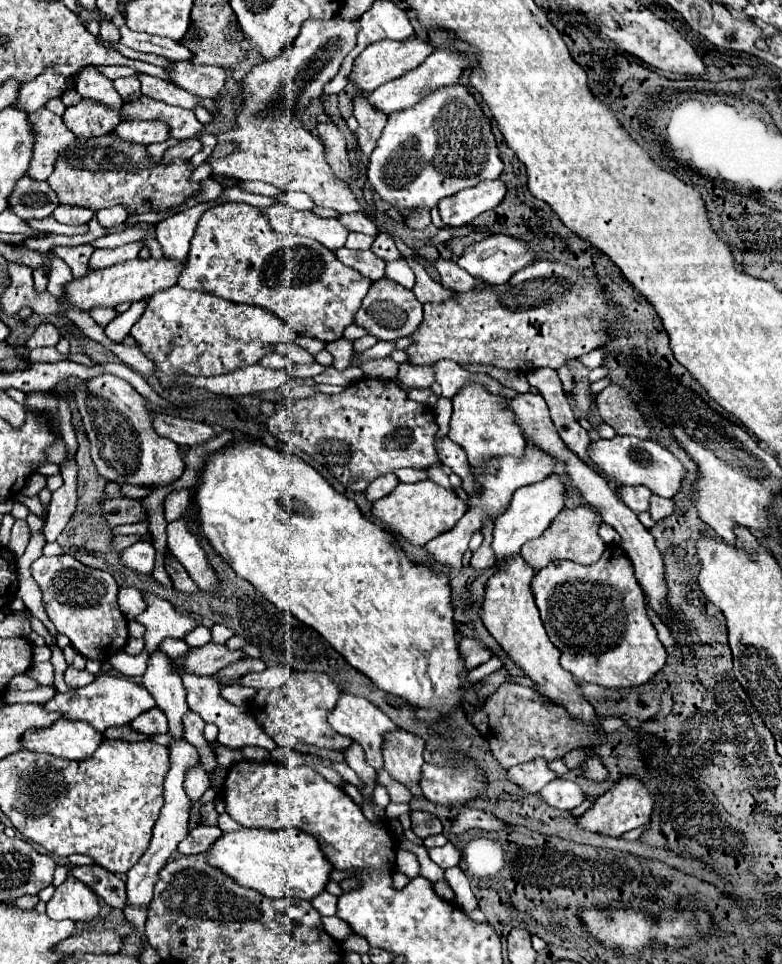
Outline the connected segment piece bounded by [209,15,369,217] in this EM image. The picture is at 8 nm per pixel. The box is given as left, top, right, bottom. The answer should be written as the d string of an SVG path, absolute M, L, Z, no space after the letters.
M339 15L325 21L307 19L293 47L285 49L285 55L253 67L243 79L243 107L237 113L235 129L219 133L219 141L235 141L239 149L229 157L209 159L213 175L225 175L237 181L263 181L283 191L303 191L311 195L319 207L331 207L339 213L361 211L369 217L351 187L335 177L331 165L323 157L323 143L319 137L305 131L299 121L301 109L321 95L323 85L333 79L345 55L355 47L359 29L361 25L357 19L343 19Z

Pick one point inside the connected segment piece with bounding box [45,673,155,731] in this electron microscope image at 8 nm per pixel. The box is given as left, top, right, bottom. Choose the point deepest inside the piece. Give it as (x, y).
(111, 699)

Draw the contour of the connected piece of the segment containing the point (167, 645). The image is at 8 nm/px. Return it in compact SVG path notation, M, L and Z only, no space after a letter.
M163 641L163 643L159 645L159 649L163 649L169 657L179 659L179 657L185 657L191 647L189 647L185 641Z

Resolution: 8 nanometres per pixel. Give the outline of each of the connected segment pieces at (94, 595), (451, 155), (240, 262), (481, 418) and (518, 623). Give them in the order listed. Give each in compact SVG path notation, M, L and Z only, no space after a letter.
M41 555L31 565L33 577L43 591L43 607L53 621L57 633L63 633L71 639L71 645L85 659L105 661L113 649L113 655L119 653L127 639L127 619L117 605L119 585L117 581L101 569L91 569L79 563L71 555L45 557Z
M445 85L427 93L417 105L389 117L377 147L367 163L373 189L397 207L437 207L443 197L473 187L485 179L497 179L503 171L491 121L481 111L465 85Z
M225 203L211 207L199 219L195 235L191 239L191 251L187 255L185 271L179 277L179 285L191 291L213 293L227 301L265 307L277 313L297 335L307 335L329 343L341 339L345 327L355 321L355 313L359 311L361 301L371 287L371 281L355 269L337 261L335 253L325 249L321 243L309 237L279 233L269 225L261 209L245 203Z
M471 381L465 383L451 401L453 401L453 417L449 439L465 449L471 465L481 467L483 457L503 457L503 455L521 457L521 453L525 451L525 437L515 421L515 415L509 411L511 409L509 401L503 395L495 395L487 391L485 385Z
M513 553L505 561L497 565L495 575L489 577L485 585L485 599L481 603L481 621L487 631L497 639L497 643L507 651L507 655L525 671L529 679L535 681L537 691L545 695L555 705L565 707L571 715L583 721L595 721L595 709L583 699L579 685L569 677L565 669L559 665L559 649L549 641L545 627L539 619L539 609L533 601L531 581L535 577L535 569L525 565L519 553Z

